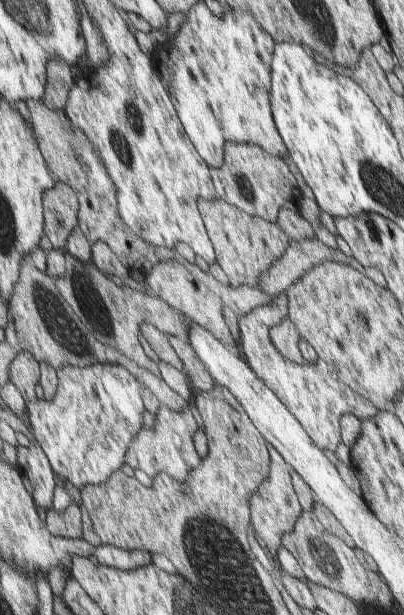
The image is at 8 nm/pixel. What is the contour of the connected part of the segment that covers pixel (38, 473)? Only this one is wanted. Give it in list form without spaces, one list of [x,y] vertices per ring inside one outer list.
[[[38,442],[18,448],[18,465],[37,505],[46,513],[54,510],[54,490],[58,485],[44,448]]]

